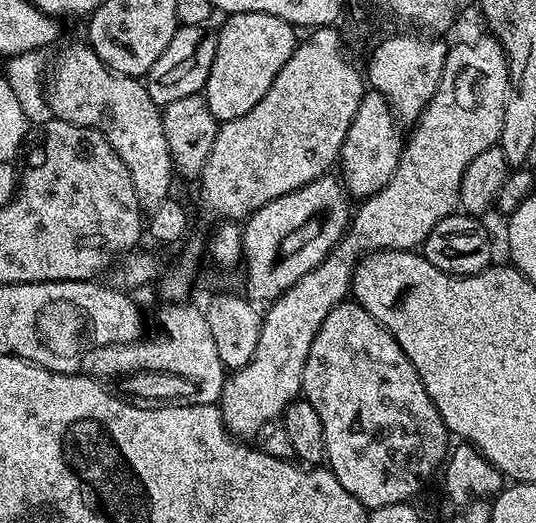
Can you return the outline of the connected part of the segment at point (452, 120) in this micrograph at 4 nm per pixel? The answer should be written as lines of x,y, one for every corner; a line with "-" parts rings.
483,33
480,39
475,39
472,43
459,43
456,47
452,46
445,57
445,69
443,76
439,82
437,93
433,93
433,97
429,101
429,105
421,113
419,122
414,124
415,131
406,140
403,155
399,159
397,169
393,173
391,180
385,186
369,198
362,200
358,204
359,212
350,216
347,230
344,231
342,239
325,257
325,261
321,261
321,265
317,265
317,269
309,269
309,273
305,273
305,277
301,277
301,281
297,281
285,292
270,304
268,311
262,312
263,324
261,325
261,337
257,340
257,353
253,353
253,357
249,361
249,365
245,365
240,371
232,371
223,380
223,392
217,404
219,411
223,414
223,423
228,431
236,437
247,437
243,435
258,436
259,432
267,426
268,423
276,422
282,416
283,411
291,404
293,399
300,398
303,390
303,374
305,373
306,358
309,357
309,349
313,346
314,338
317,337
318,330
321,329
322,322
329,316
330,311
348,298
351,289
351,274
355,272
355,266
364,255
370,255
373,251
389,250
389,251
410,251
418,248
429,237
429,233
435,226
441,222
446,215
452,214
456,210
459,201
459,190
461,189
461,177
465,177
465,169
469,165
469,161
473,161
473,157
477,157
477,153
481,153
485,149
496,146
499,142
499,134
501,133
501,121
505,113
505,93
507,92
507,59
503,55
503,50
498,41
490,34

